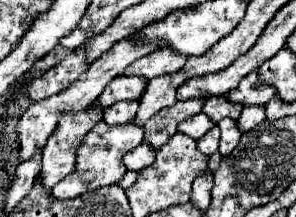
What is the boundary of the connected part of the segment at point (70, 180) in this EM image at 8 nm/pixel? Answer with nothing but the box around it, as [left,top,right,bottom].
[52,122,144,200]

